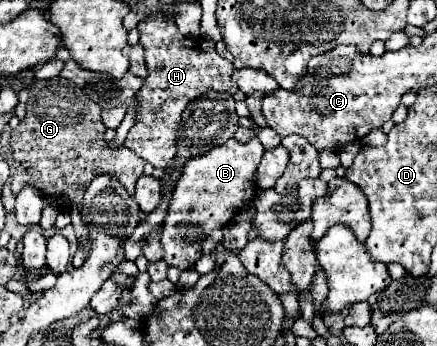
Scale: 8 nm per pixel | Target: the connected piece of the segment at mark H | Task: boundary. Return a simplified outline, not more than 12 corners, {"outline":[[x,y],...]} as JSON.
{"outline":[[161,16],[139,22],[149,76],[125,146],[165,168],[179,118],[211,90],[235,94],[213,42]]}

